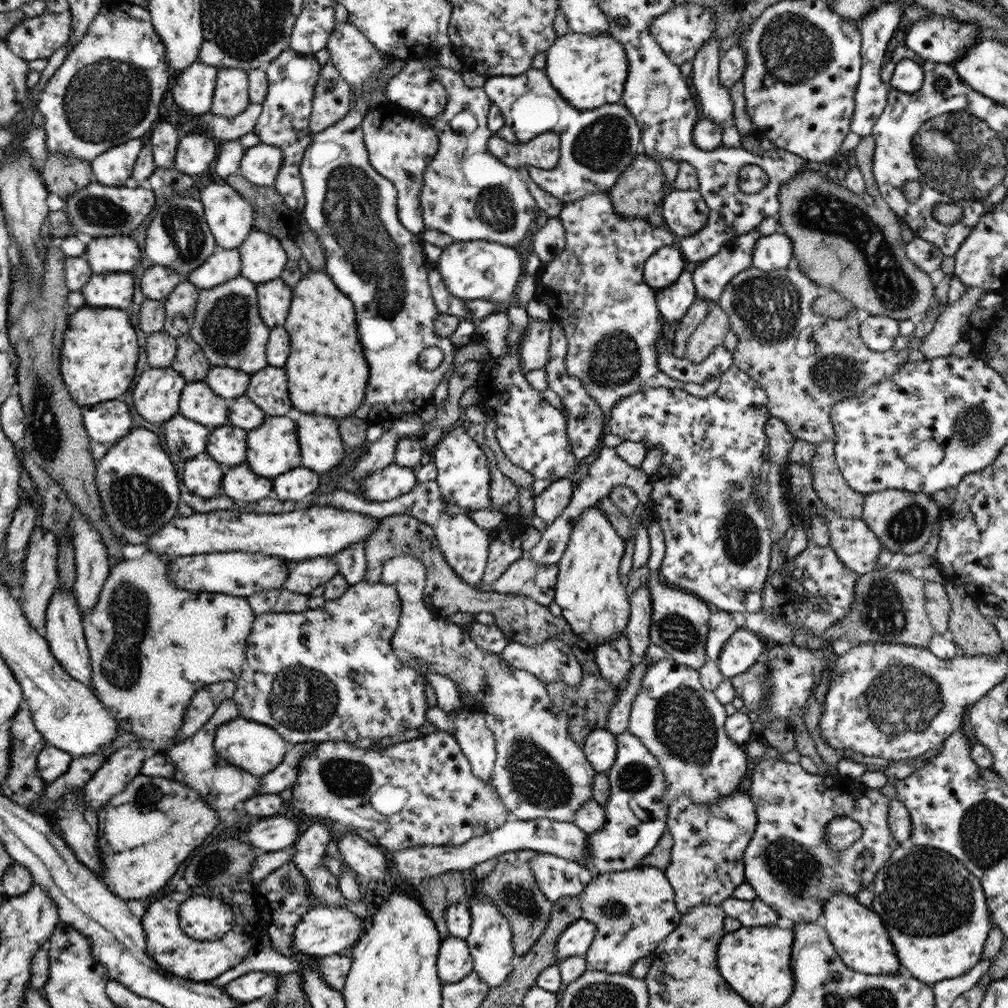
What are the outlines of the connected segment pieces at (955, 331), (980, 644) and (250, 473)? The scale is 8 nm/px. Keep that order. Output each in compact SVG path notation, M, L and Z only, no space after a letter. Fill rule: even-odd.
M968 286L966 294L952 305L947 304L938 317L934 328L922 338L919 349L925 359L936 359L951 355L952 347L963 339L963 328L969 316L987 290Z
M948 582L945 586L951 611L949 614L949 630L952 631L953 641L961 648L963 656L996 656L1003 652L1004 644L1000 640L999 633L993 621L984 617L974 598L963 592L956 584Z
M247 464L226 469L224 493L242 505L268 499L272 494L272 479L260 476Z

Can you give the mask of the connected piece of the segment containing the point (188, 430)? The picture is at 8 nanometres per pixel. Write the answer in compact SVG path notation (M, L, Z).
M177 414L162 426L168 450L184 462L207 450L211 430L198 421Z

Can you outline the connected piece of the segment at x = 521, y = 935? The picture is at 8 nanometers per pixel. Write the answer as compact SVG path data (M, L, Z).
M516 851L498 856L494 871L478 880L477 891L486 896L511 923L513 950L516 956L526 955L540 938L548 924L553 903L540 892L535 874L531 870L531 858L536 851Z

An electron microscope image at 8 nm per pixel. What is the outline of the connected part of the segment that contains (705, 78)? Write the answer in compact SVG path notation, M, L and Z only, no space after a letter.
M714 37L708 39L693 56L693 82L694 88L696 88L696 94L700 98L700 104L702 104L702 112L704 117L710 117L713 121L716 121L722 128L722 145L732 147L740 147L742 145L743 138L738 133L736 125L734 125L734 107L732 101L730 101L729 89L723 86L719 81L719 60L722 57L720 51L720 41Z

